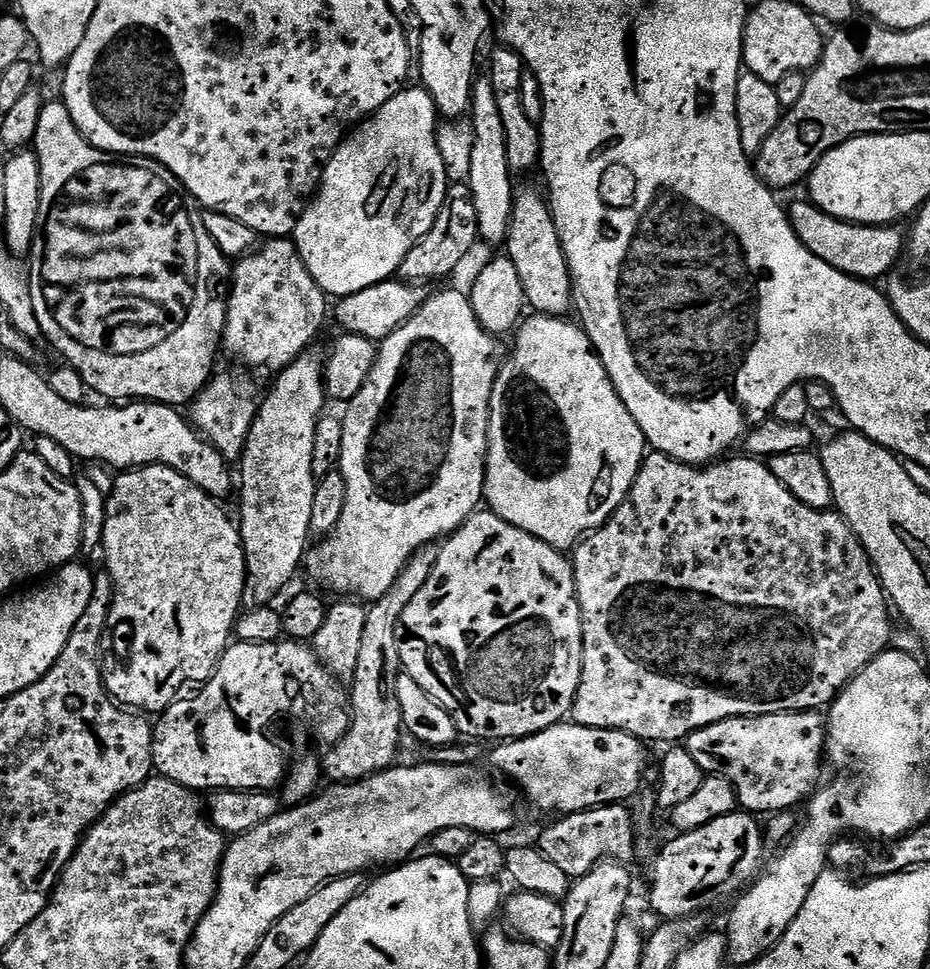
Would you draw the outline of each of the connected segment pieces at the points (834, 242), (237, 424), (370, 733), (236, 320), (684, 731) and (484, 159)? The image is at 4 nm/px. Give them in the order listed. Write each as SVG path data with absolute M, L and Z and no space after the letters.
M811 199L796 200L787 205L788 221L798 234L802 246L810 250L822 262L834 266L834 270L844 272L865 282L876 282L879 276L887 277L892 267L906 252L906 232L900 226L887 224L854 224L851 220L839 220L826 214Z
M240 372L213 375L190 405L190 411L192 411L190 420L196 431L209 444L214 445L229 462L239 461L243 456L244 444L248 441L252 423L256 421L258 398L256 402L256 388L251 382L250 377L243 376Z
M429 546L420 548L406 562L402 574L382 598L378 598L367 609L365 614L365 626L362 633L362 646L359 649L357 669L354 670L350 685L350 711L352 713L352 722L348 733L344 735L343 740L335 746L329 747L328 757L323 757L322 772L325 777L328 776L336 784L347 784L354 780L364 780L368 776L377 776L380 772L386 772L397 763L396 755L400 752L400 736L405 735L404 719L402 718L402 706L398 706L398 678L402 675L400 667L400 655L398 654L398 626L402 618L402 610L414 599L414 594L422 590L426 584L426 578L430 578L430 570L434 570L434 562L438 562L439 547Z
M272 238L267 242L261 243L259 247L248 253L247 256L237 259L234 267L230 272L230 291L228 293L228 321L224 327L224 338L222 341L223 347L226 352L232 356L237 356L244 364L249 364L252 368L265 368L266 371L272 372L271 374L279 374L285 368L289 368L295 360L300 356L305 355L309 351L308 348L312 344L312 339L320 332L320 327L324 324L324 319L329 319L330 316L330 303L329 297L318 286L318 282L314 282L314 278L310 274L310 270L306 270L306 266L302 262L302 258L298 254L295 243L288 238Z
M655 450L649 451L644 457L636 480L632 484L632 489L628 492L627 500L623 500L614 510L614 514L609 520L596 529L595 532L584 537L579 544L575 545L574 551L570 556L572 573L576 579L576 597L580 603L580 617L582 618L582 674L580 675L580 685L576 691L576 697L572 703L571 719L582 726L591 728L609 728L619 732L629 732L632 736L637 736L642 742L648 740L672 740L668 742L687 741L688 735L692 732L702 730L711 724L717 724L723 720L733 720L736 716L769 716L779 712L811 712L813 710L824 710L831 705L832 701L840 695L844 687L854 679L874 658L878 658L889 647L892 640L892 620L888 617L890 612L890 601L880 585L880 578L873 568L871 560L868 559L864 547L860 545L860 539L854 535L852 528L844 517L835 510L825 510L822 508L811 508L803 504L778 478L774 478L771 467L760 458L743 458L744 460L732 460L724 458L719 462L713 462L707 466L697 466L695 464L683 464L677 460L670 459L666 454Z
M477 79L472 86L470 121L473 126L474 146L467 186L472 191L474 208L478 210L480 240L488 244L503 245L508 238L514 210L514 173L506 154L506 126L502 126L502 113L498 110L498 98L494 98L491 79Z

